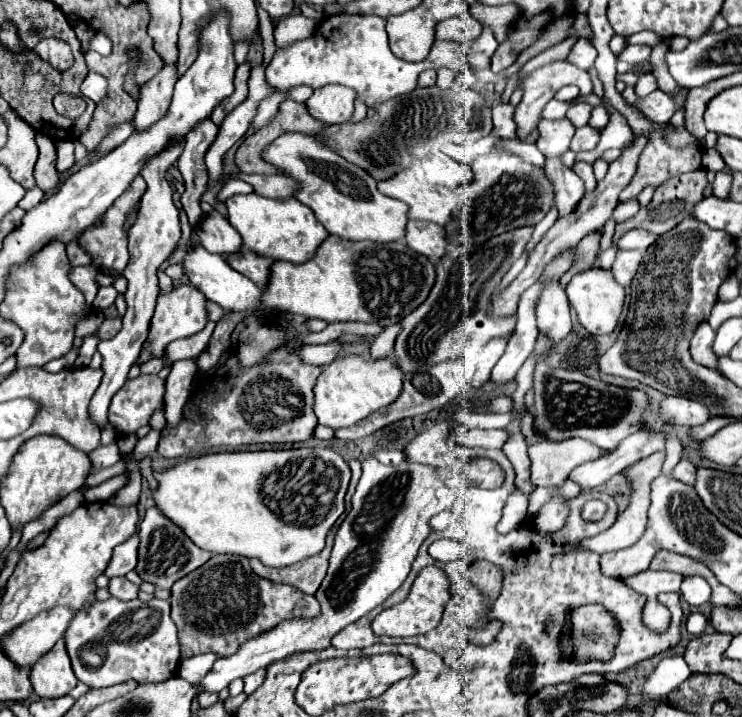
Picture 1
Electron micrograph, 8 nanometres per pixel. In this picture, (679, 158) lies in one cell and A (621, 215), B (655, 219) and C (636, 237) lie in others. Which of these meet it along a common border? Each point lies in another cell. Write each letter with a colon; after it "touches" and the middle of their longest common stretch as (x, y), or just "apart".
A: touches (627, 200)
B: touches (676, 176)
C: apart

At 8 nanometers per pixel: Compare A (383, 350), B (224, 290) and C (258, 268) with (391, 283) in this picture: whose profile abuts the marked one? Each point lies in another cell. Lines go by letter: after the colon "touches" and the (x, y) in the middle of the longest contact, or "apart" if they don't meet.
A: touches (391, 324)
B: touches (259, 298)
C: touches (268, 274)

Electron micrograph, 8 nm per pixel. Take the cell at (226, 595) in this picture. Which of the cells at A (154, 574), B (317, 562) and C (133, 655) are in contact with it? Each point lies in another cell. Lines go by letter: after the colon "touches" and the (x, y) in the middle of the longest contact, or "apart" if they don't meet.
A: touches (193, 571)
B: touches (278, 582)
C: touches (175, 626)

